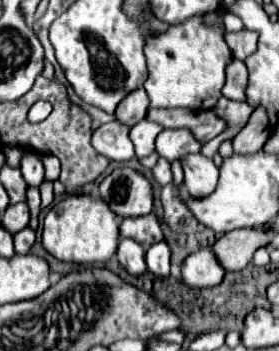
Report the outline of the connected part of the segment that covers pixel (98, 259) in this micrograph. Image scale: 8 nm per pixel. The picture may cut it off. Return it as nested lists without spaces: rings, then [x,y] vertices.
[[[70,195],[56,203],[44,217],[42,247],[58,261],[94,265],[106,263],[118,247],[118,221],[110,207],[90,195]]]

